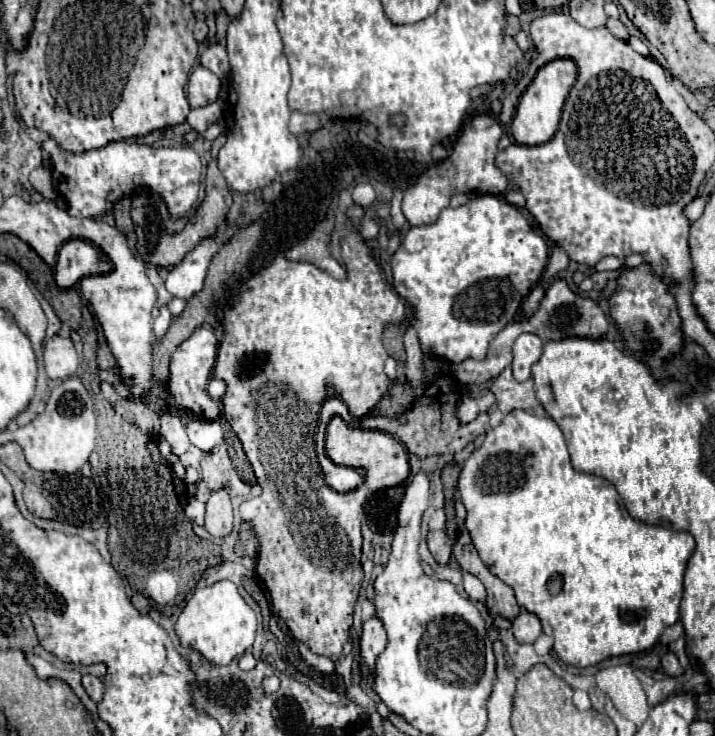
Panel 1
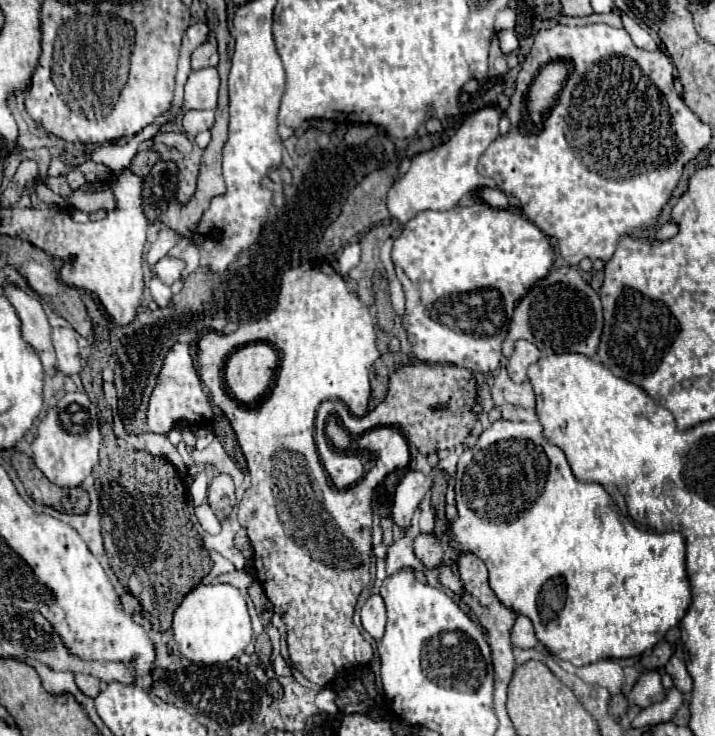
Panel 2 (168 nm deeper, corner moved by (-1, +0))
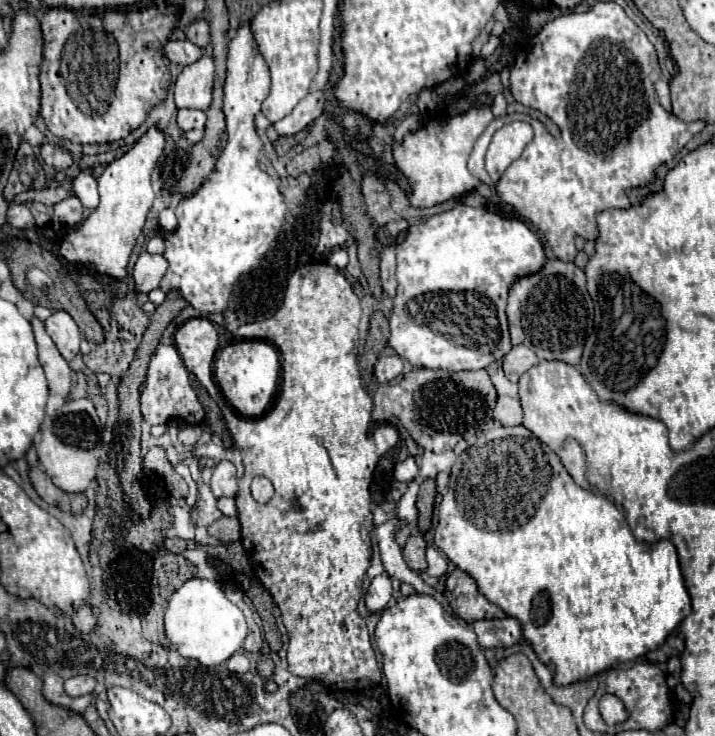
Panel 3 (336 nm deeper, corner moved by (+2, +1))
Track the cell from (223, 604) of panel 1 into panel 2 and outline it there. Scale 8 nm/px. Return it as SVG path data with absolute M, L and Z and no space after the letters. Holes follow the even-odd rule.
M228 583L198 585L192 589L180 607L174 611L174 639L180 653L194 663L228 663L240 657L246 645L252 641L252 623L242 593Z

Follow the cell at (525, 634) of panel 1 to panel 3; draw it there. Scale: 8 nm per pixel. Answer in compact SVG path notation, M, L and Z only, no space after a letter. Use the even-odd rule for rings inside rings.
M515 618L479 620L471 624L481 648L507 648L523 640L521 624Z

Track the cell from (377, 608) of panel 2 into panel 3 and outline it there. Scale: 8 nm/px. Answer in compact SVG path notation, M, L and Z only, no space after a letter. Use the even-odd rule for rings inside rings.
M383 572L383 574L375 576L371 580L371 586L367 588L367 594L365 594L369 612L381 612L387 606L387 602L391 600L391 592L393 592L393 588L391 588L389 574Z

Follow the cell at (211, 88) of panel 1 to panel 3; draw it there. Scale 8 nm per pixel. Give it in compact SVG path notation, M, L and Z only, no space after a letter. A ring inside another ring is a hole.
M203 56L199 62L185 66L175 80L175 104L177 108L207 110L213 92L213 58Z

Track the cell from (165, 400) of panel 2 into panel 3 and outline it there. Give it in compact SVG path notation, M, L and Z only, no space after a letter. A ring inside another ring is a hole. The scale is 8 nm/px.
M159 344L157 350L151 356L149 370L147 370L147 380L145 380L145 390L141 392L141 412L143 420L153 426L153 424L165 424L169 418L181 418L187 424L199 424L205 416L203 406L197 400L195 390L191 388L189 382L189 372L175 350L175 346L163 346Z

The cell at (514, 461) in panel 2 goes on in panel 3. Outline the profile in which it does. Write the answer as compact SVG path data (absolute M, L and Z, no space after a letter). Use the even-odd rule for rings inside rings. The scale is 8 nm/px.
M493 426L487 430L473 446L469 446L455 462L451 470L451 482L449 490L441 500L439 506L439 524L435 528L435 546L441 548L447 558L465 570L477 584L477 590L493 604L497 604L507 616L517 618L521 622L523 638L533 646L537 658L543 664L551 664L555 670L555 682L559 686L567 686L567 682L579 682L579 678L591 678L597 676L603 670L609 670L617 666L619 662L635 660L655 648L659 648L665 638L679 626L679 622L691 614L691 600L685 590L685 582L679 570L677 550L669 540L659 540L653 544L639 544L629 526L625 516L615 508L613 502L609 502L605 496L597 496L591 490L583 490L573 482L573 478L563 468L559 456L549 450L537 436L533 436L525 426Z

